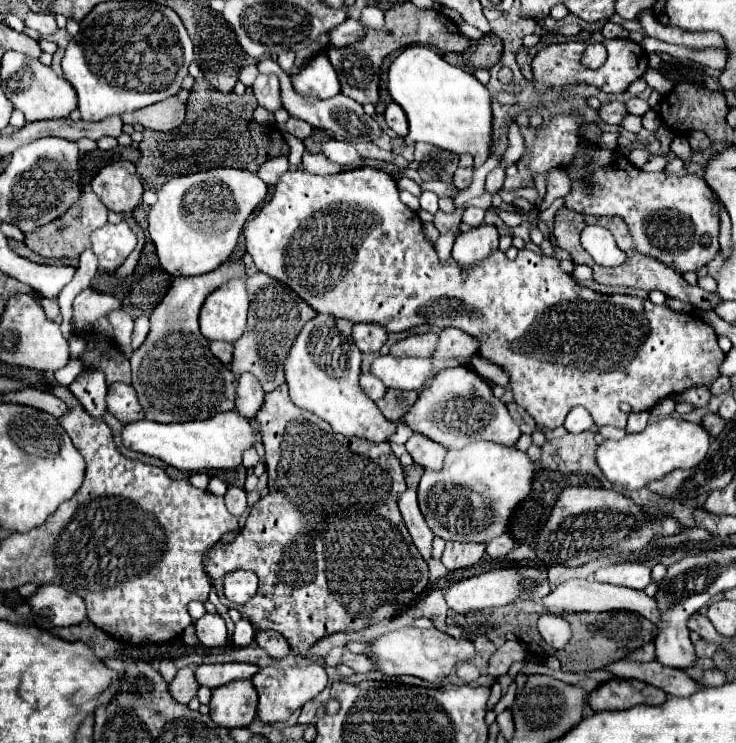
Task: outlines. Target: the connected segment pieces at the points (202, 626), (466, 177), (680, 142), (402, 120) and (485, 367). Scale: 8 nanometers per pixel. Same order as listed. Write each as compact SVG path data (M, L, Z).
M204 614L200 620L194 622L196 636L204 646L224 646L226 644L226 624L218 614Z
M458 168L454 172L454 184L458 190L464 190L472 180L472 168Z
M677 136L670 145L670 150L674 152L677 157L681 158L685 163L691 160L691 147L687 138Z
M388 104L386 112L384 112L384 118L386 118L386 124L398 134L398 136L406 136L408 134L408 120L404 116L404 110L398 106L398 104Z
M474 356L472 358L472 366L474 366L474 372L478 376L482 376L484 380L488 380L490 384L494 384L494 386L506 386L508 384L508 374L500 366L488 362L486 358Z

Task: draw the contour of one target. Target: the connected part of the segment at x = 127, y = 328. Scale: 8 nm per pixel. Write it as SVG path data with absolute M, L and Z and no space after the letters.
M114 310L114 312L108 314L108 320L110 320L112 328L114 328L116 344L128 346L132 330L134 330L134 318L126 310Z

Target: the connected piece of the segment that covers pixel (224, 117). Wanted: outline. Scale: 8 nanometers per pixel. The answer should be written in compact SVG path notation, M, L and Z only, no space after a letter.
M204 76L196 78L196 84L188 98L186 122L172 132L144 130L144 140L140 142L140 160L136 162L136 172L146 190L158 192L170 178L194 174L200 170L210 170L218 166L246 168L256 172L262 162L274 156L288 156L288 146L282 132L276 126L262 126L252 118L256 110L256 98L252 96L252 106L248 94L238 96L234 92L222 94L214 90Z

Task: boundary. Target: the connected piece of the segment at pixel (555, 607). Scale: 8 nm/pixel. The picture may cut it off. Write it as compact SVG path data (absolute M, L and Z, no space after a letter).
M568 580L560 586L556 586L544 600L542 604L546 606L546 610L550 614L564 614L564 612L604 612L604 610L632 610L638 612L640 616L648 618L650 622L658 622L658 610L656 610L656 602L652 598L648 598L644 592L640 590L632 590L626 586L612 586L612 584L602 584L602 582L594 582L594 580Z

